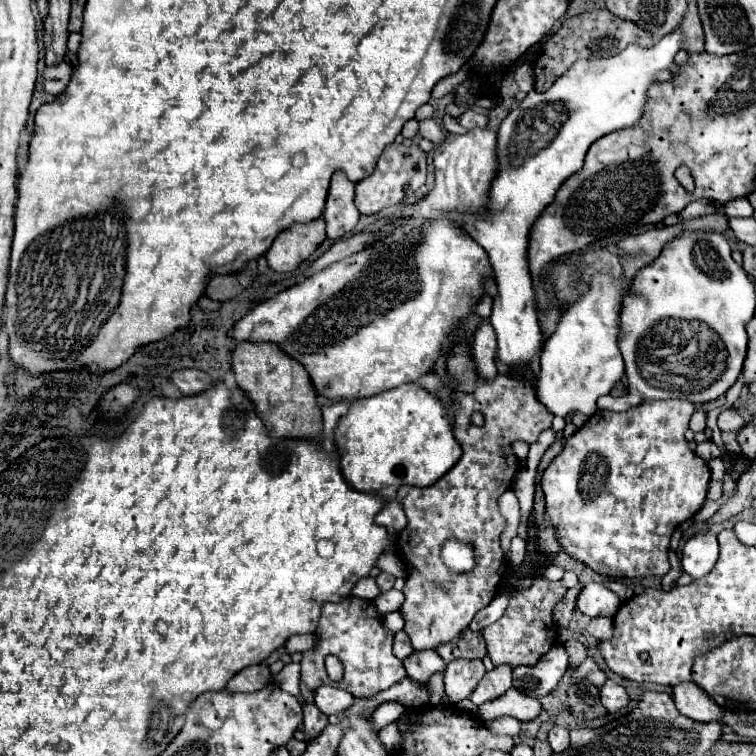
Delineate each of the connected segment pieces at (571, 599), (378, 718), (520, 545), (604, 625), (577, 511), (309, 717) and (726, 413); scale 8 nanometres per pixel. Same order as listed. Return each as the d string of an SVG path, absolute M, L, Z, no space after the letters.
M583 584L575 586L575 588L569 588L565 592L565 596L557 602L555 606L555 622L561 626L561 628L567 628L569 622L571 622L571 616L573 616L573 610L575 610L575 600L579 596L579 592L583 590Z
M382 704L372 716L373 726L376 730L380 730L387 724L399 719L404 712L405 707L401 704Z
M519 534L511 540L511 564L513 566L519 566L523 562L523 558L525 558L525 546L527 546L527 542Z
M595 618L589 624L589 634L595 636L597 640L611 640L613 632L615 632L615 626L611 618Z
M659 400L659 402L645 402L635 408L629 408L625 412L611 412L611 410L597 410L563 446L561 454L545 468L543 478L541 478L541 488L545 494L545 514L551 520L557 540L563 546L563 550L593 568L599 574L613 576L613 578L639 578L639 576L665 576L669 572L669 560L667 560L667 550L669 550L669 540L673 530L683 524L685 520L693 518L693 514L703 506L707 498L707 488L711 482L711 470L703 458L699 458L691 448L689 442L685 440L685 432L689 428L689 418L695 412L695 406L687 400Z
M305 702L303 712L305 712L305 722L303 722L305 724L305 730L303 730L305 742L311 742L327 726L327 716L313 702Z
M727 408L727 410L723 410L719 414L717 424L719 424L719 430L723 430L723 432L737 432L737 430L741 430L747 424L747 420L737 410Z

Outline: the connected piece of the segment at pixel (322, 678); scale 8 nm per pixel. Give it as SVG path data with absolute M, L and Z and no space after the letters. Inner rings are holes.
M347 596L341 602L325 602L321 606L321 618L315 630L315 648L303 652L301 658L301 682L309 690L317 690L323 684L347 690L355 698L373 698L391 684L407 678L405 666L391 652L393 634L385 628L383 616L379 614L373 600ZM325 656L337 656L343 664L343 680L331 682L325 672Z

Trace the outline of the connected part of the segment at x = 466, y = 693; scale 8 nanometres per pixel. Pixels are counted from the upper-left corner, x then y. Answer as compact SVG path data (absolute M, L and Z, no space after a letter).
M453 660L451 664L447 664L443 680L449 700L457 704L469 698L483 674L485 666L481 660Z

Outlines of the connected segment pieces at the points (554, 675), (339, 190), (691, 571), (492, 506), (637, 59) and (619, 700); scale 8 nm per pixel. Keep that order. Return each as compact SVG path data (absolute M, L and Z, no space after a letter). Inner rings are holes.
M555 644L535 666L517 666L513 668L513 686L531 698L547 696L563 678L569 660L561 644Z
M335 172L331 178L331 188L325 204L327 236L337 240L349 234L359 222L359 210L355 208L355 182L347 180L345 172Z
M711 532L695 534L683 546L683 558L681 558L683 572L689 574L693 580L703 578L705 574L711 572L717 558L719 558L719 546L715 534Z
M459 344L453 348L447 368L459 380L459 384L455 386L455 400L459 402L459 408L455 410L453 428L463 448L463 456L433 486L427 486L427 488L401 486L397 490L397 502L403 506L409 520L407 528L397 536L397 548L403 554L407 562L407 572L409 572L405 588L403 588L405 602L401 606L401 614L405 616L403 630L409 634L413 650L435 650L439 644L453 640L455 636L461 634L461 630L469 626L473 616L493 600L497 584L501 582L501 576L503 576L501 572L505 568L505 562L501 562L503 552L499 546L499 536L503 532L505 518L499 514L497 500L511 486L513 476L517 472L517 456L511 450L511 442L523 440L527 444L533 444L539 432L551 428L551 420L553 420L553 414L541 402L535 400L533 388L527 382L513 376L497 376L495 380L479 380L471 354L465 344ZM475 410L483 412L485 416L485 424L481 428L473 426L469 420ZM447 538L469 540L477 548L477 568L473 572L467 572L465 576L449 576L449 572L445 572L445 566L441 564L441 558L439 558L439 550Z
M675 28L651 48L631 44L609 58L577 60L549 90L527 92L521 104L501 122L497 134L499 174L497 180L493 180L489 196L493 216L489 216L489 220L459 220L459 224L467 232L473 232L473 238L489 252L489 262L493 264L499 288L489 320L497 336L495 354L507 368L517 370L529 364L543 342L537 312L533 308L529 266L525 264L525 248L533 220L541 214L545 204L553 202L553 196L565 178L583 166L585 154L595 140L615 130L631 128L641 120L649 98L647 92L655 84L655 74L671 68L683 42L683 30Z
M605 680L605 684L599 690L599 696L601 696L601 704L609 712L617 712L619 708L627 706L627 702L629 702L629 696L627 696L625 688L619 686L619 684L615 684L613 680Z

